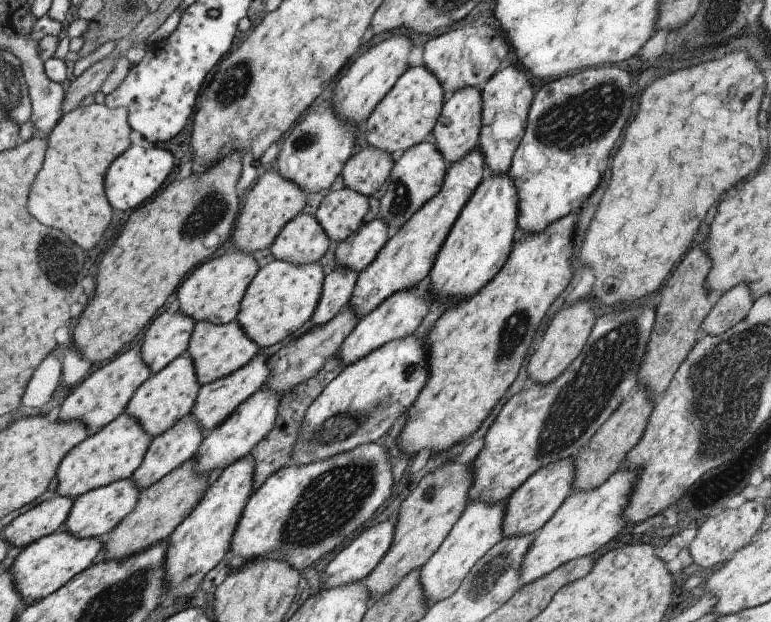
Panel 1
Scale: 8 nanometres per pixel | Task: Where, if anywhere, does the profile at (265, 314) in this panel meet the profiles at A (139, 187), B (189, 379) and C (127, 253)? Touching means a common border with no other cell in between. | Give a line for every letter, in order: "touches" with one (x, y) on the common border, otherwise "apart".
A: apart
B: apart
C: apart

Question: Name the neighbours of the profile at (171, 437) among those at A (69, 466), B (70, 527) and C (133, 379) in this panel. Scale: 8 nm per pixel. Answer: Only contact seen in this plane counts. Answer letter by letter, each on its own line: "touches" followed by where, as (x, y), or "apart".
A: touches (141, 458)
B: touches (134, 485)
C: apart

